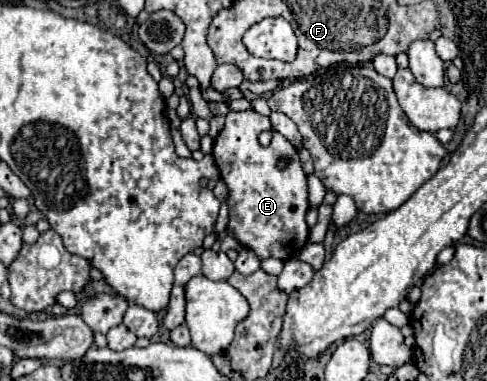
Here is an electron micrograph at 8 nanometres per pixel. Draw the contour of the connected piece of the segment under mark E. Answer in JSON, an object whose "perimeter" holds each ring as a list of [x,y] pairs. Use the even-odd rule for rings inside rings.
{"perimeter":[[[253,109],[239,113],[229,111],[225,127],[215,139],[213,157],[221,171],[221,179],[229,187],[229,229],[233,231],[235,239],[241,245],[253,249],[259,259],[275,257],[285,261],[299,255],[309,235],[309,227],[305,223],[305,213],[309,209],[307,175],[301,169],[297,149],[281,133],[271,129],[271,145],[259,145],[257,137],[263,129],[271,129],[271,123],[267,117],[255,113]],[[279,157],[291,157],[289,167],[283,171],[277,169]]]}

